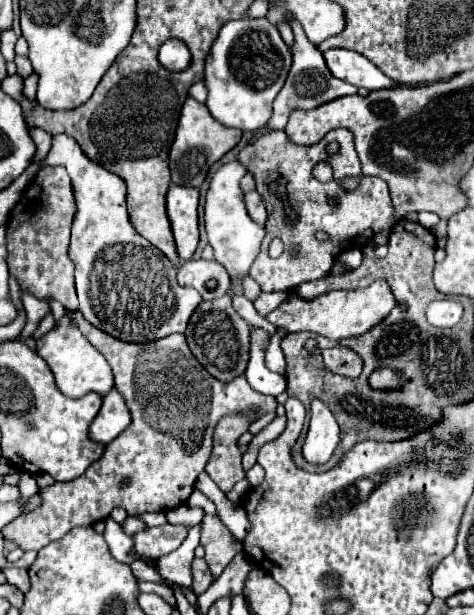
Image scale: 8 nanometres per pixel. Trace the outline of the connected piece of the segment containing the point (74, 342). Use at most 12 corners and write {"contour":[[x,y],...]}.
{"contour":[[66,317],[40,337],[62,395],[108,395],[108,361]]}

